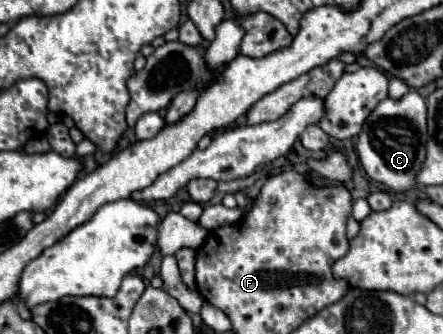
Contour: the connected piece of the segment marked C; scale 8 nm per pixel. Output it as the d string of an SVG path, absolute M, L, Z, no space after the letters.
M409 90L403 98L385 98L365 120L359 138L357 154L363 170L375 182L385 184L395 192L407 192L419 188L417 174L425 162L425 138L427 138L427 106L417 90Z

